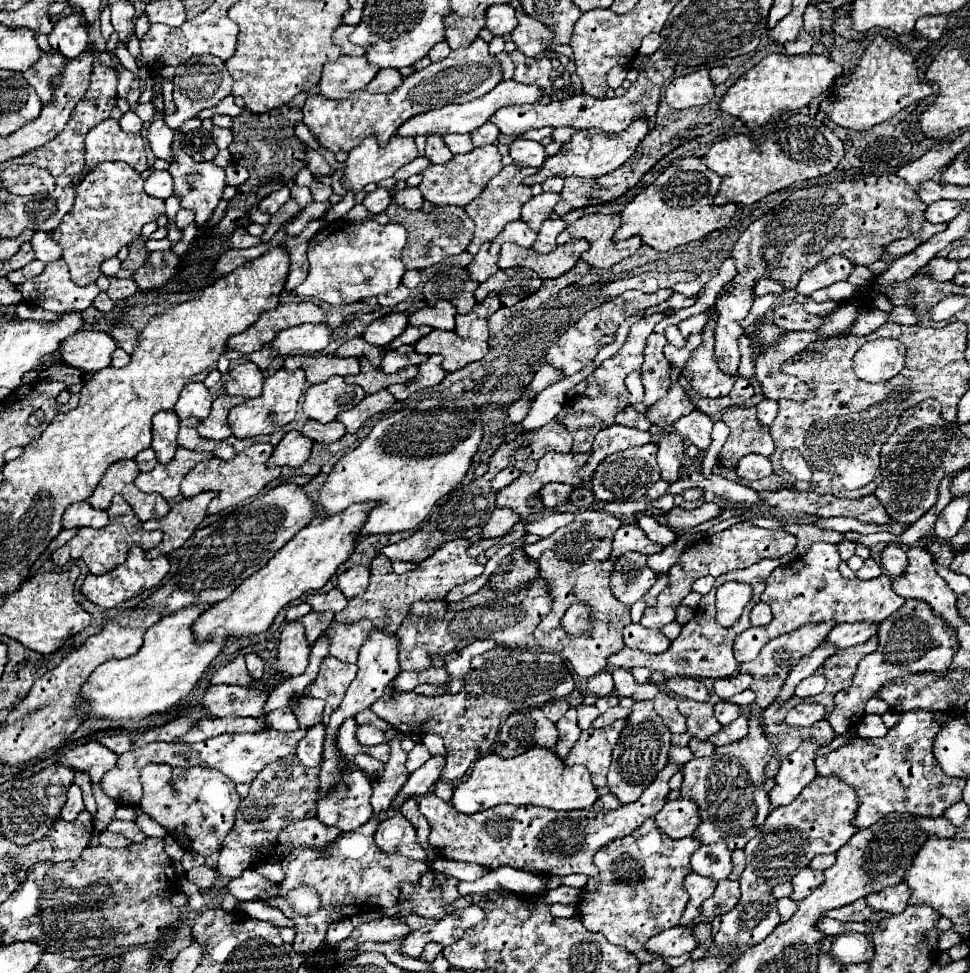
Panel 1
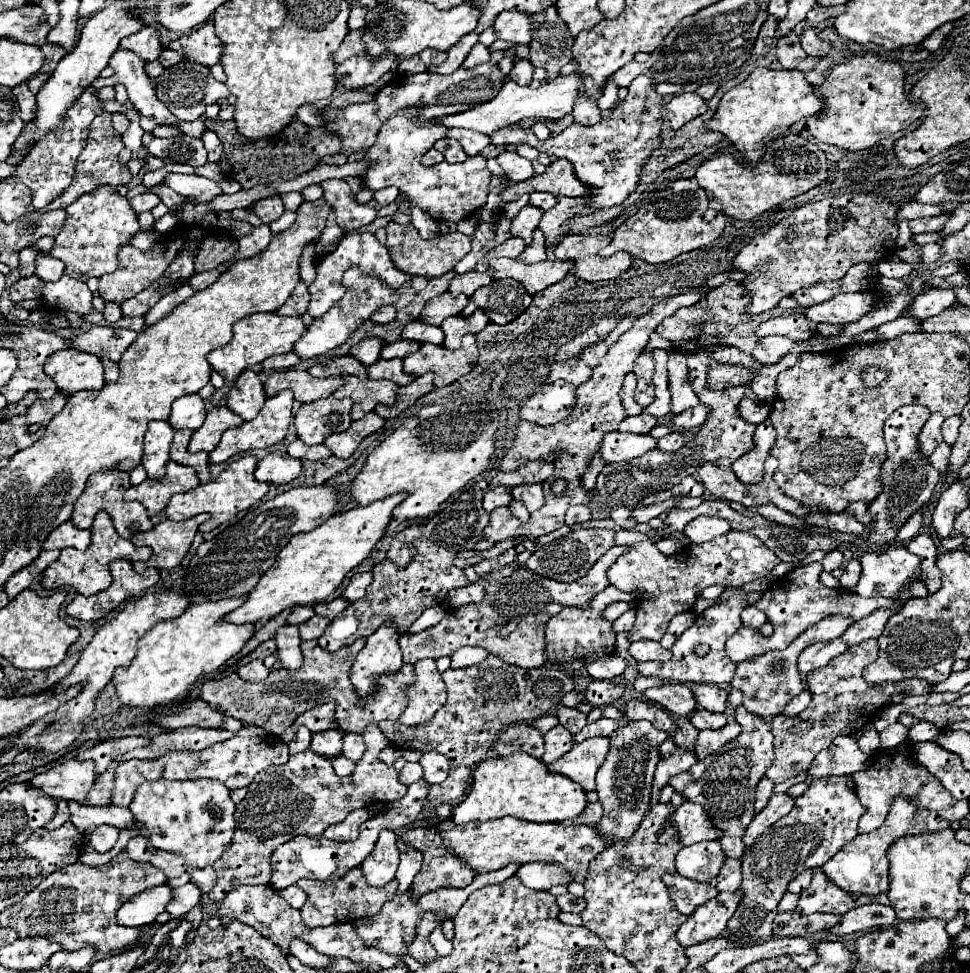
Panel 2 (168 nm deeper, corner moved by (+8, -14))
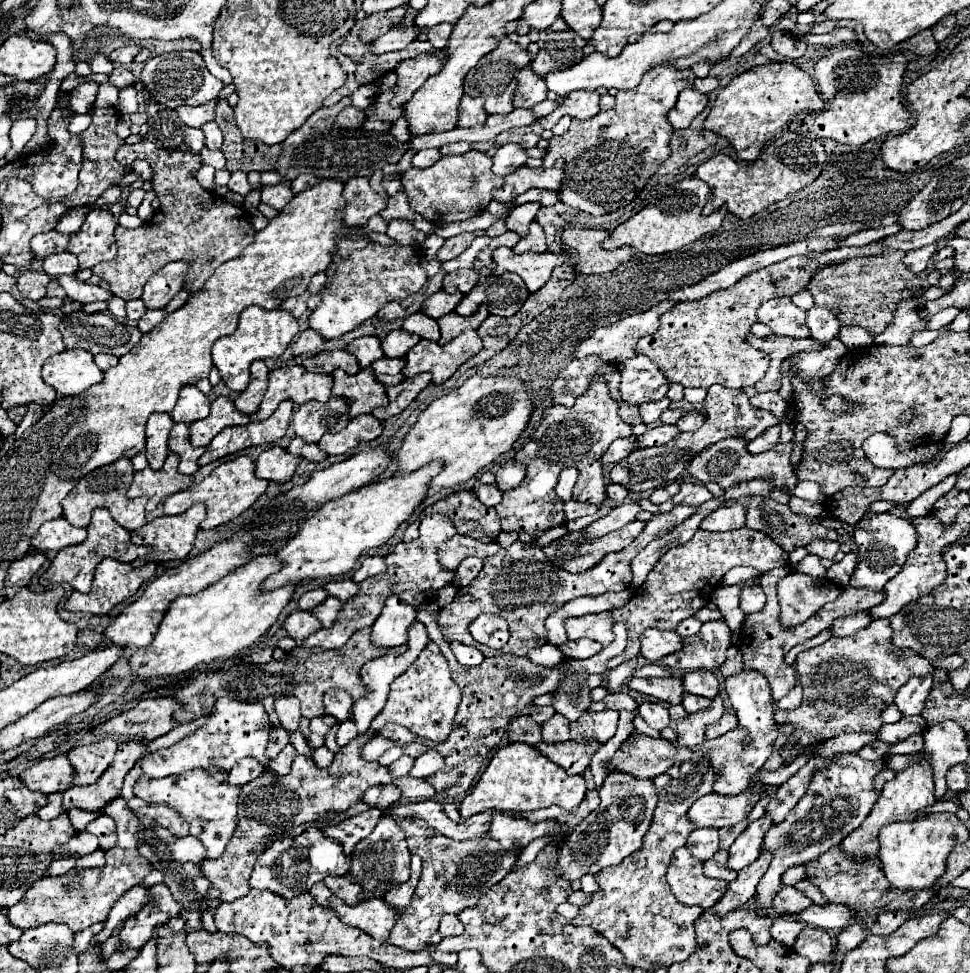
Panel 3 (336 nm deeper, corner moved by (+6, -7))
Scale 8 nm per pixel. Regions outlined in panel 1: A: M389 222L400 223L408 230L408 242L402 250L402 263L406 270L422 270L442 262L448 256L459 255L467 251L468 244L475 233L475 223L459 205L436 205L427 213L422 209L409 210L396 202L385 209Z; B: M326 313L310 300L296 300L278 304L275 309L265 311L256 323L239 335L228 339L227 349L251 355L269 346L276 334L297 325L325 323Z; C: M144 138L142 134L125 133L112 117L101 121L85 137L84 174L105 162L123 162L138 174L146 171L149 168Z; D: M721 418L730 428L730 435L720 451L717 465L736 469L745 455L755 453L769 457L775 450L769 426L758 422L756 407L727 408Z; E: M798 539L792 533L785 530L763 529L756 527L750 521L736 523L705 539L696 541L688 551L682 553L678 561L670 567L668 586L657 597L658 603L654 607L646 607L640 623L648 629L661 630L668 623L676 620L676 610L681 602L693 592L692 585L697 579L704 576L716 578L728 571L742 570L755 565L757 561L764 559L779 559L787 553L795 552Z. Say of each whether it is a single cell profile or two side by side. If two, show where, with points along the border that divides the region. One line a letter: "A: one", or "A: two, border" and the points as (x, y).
A: one
B: one
C: one
D: one
E: one

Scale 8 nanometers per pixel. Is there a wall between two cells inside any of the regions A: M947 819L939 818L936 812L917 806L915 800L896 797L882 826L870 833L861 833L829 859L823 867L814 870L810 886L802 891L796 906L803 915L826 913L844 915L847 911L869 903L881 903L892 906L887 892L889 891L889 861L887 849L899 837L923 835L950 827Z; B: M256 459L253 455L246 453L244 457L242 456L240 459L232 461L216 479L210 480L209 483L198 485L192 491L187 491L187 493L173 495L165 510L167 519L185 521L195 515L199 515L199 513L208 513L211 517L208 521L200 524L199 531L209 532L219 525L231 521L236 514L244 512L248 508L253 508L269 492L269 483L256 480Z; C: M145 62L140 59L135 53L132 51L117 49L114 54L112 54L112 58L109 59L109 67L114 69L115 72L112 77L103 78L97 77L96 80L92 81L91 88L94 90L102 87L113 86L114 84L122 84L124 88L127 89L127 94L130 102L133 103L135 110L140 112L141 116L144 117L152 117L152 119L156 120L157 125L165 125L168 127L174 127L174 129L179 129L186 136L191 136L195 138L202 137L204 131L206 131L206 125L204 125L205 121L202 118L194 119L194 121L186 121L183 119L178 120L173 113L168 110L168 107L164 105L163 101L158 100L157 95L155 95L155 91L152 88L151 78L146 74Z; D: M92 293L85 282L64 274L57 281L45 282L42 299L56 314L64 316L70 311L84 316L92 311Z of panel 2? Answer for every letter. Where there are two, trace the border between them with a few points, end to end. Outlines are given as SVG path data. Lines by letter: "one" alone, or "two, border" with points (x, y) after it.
A: two, border (823, 867), (823, 872), (837, 886), (848, 893), (864, 893), (870, 896), (886, 893)
B: one
C: one
D: one

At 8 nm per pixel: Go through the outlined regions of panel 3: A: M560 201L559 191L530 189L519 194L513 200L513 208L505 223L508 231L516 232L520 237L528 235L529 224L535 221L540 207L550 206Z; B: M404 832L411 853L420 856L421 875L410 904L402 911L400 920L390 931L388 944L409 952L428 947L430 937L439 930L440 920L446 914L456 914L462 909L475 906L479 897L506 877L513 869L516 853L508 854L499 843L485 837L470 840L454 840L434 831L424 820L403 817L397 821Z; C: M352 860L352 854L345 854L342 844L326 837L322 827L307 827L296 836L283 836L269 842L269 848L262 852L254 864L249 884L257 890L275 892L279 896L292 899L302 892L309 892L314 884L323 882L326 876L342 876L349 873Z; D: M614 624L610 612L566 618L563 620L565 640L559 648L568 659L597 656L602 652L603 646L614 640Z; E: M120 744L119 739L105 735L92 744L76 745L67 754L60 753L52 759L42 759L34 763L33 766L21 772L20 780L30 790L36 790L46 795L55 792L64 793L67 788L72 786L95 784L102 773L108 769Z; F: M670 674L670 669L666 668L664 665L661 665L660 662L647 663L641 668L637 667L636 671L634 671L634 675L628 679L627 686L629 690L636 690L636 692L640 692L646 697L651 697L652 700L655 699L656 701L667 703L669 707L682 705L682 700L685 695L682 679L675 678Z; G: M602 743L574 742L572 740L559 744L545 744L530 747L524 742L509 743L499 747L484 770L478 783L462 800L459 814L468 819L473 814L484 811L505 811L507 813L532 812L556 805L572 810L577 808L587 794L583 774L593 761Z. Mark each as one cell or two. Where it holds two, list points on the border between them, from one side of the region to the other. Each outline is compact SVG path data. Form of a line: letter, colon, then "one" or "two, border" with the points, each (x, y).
A: two, border (541, 206), (536, 201), (532, 201), (520, 203), (513, 207)
B: one
C: one
D: two, border (565, 640), (588, 638), (603, 645)
E: two, border (67, 754), (67, 758), (75, 772), (72, 785)
F: two, border (634, 675), (646, 678), (670, 676)
G: two, border (537, 747), (542, 754), (567, 773), (581, 775)

